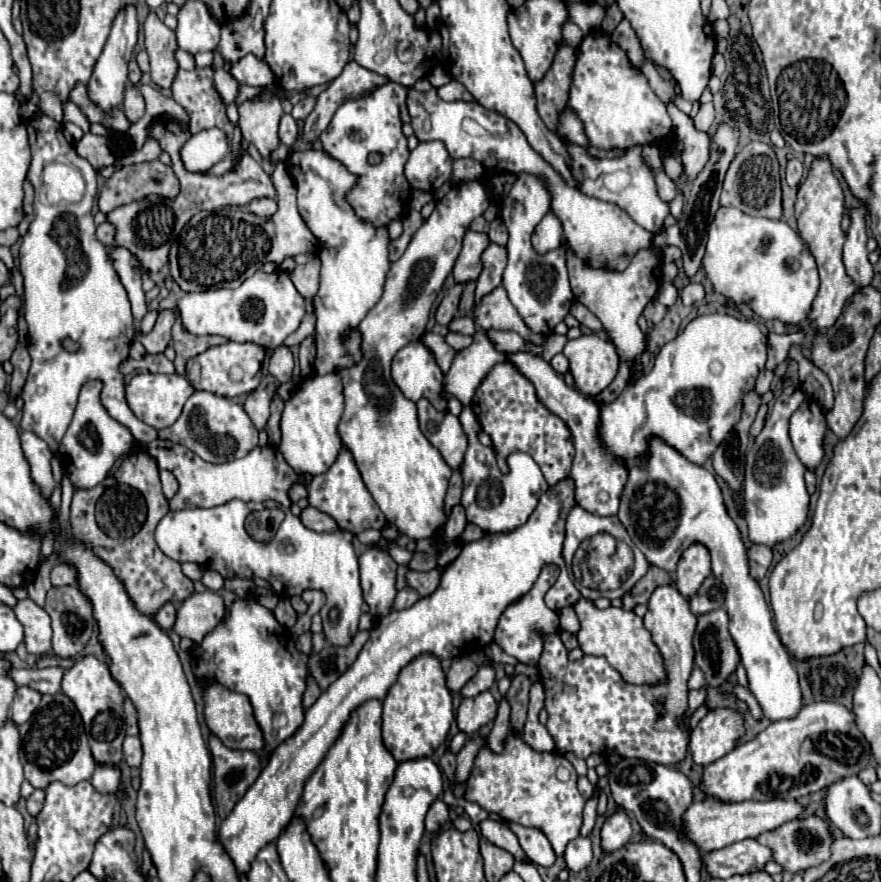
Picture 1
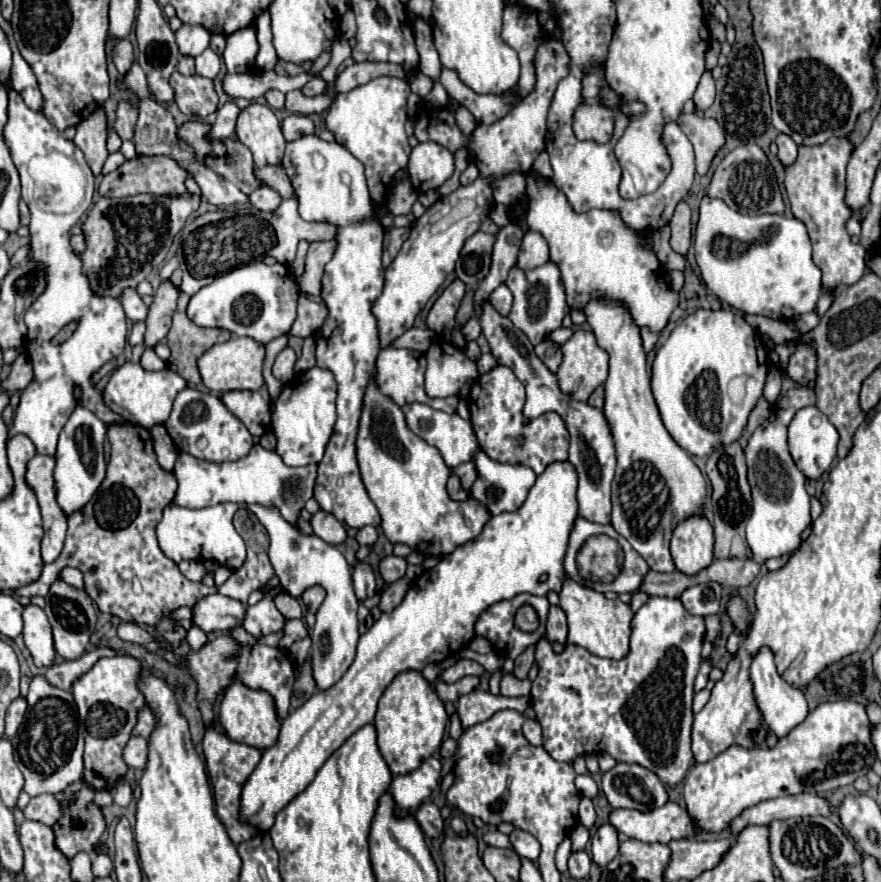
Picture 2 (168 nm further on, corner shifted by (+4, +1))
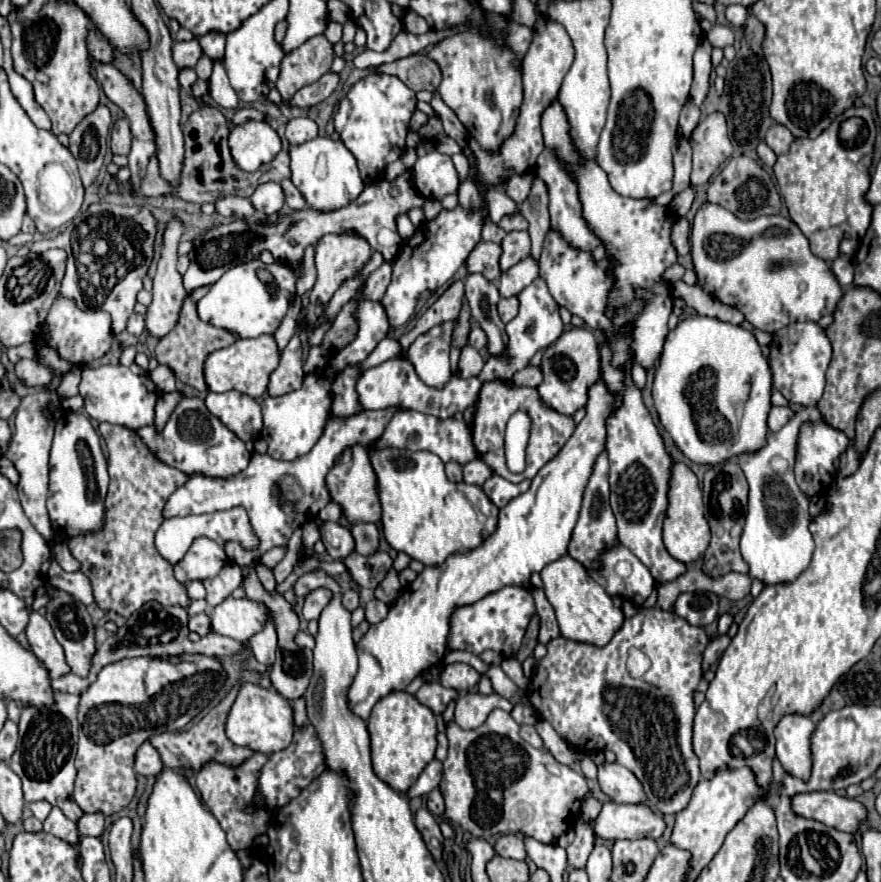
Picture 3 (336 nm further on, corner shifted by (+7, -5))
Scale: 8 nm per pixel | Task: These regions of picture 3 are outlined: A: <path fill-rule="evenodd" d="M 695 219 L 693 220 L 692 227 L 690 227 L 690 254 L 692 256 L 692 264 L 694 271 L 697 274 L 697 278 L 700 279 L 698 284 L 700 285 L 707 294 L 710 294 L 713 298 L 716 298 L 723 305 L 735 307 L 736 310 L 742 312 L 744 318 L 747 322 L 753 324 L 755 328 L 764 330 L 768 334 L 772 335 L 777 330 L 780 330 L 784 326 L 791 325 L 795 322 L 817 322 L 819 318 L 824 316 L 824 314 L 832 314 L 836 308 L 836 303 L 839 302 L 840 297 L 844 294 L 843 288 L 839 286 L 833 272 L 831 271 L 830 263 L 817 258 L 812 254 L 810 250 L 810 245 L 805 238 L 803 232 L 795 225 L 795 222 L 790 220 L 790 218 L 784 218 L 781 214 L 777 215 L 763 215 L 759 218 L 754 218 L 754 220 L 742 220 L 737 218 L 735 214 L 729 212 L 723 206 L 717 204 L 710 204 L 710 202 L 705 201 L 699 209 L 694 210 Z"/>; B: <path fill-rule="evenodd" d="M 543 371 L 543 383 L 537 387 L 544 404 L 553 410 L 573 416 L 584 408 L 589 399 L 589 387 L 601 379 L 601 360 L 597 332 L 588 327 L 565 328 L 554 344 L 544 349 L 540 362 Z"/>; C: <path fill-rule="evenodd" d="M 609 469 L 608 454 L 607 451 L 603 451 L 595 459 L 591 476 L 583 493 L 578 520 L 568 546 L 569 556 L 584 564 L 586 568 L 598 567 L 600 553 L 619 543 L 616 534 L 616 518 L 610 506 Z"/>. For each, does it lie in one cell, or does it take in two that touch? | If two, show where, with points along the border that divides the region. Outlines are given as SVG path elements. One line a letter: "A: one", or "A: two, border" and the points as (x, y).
A: one
B: one
C: one

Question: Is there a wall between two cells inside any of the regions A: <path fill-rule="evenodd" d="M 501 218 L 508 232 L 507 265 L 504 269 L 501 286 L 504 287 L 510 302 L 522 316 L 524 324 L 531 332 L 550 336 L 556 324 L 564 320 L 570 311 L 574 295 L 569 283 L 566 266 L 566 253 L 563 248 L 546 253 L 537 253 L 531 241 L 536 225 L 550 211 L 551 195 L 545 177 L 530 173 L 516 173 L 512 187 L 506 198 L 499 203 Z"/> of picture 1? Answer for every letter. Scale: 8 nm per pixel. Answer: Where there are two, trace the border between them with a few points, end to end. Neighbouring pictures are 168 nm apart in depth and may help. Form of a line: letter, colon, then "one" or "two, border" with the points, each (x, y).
A: one

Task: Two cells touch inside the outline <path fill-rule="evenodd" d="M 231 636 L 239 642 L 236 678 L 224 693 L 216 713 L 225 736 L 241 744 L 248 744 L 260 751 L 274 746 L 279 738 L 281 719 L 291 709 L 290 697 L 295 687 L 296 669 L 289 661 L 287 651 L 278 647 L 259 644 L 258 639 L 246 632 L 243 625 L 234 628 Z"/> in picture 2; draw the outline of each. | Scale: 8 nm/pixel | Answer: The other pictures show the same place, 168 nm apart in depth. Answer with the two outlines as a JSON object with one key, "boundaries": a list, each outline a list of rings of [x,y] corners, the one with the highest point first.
{"boundaries":[[[[243,625],[234,628],[231,636],[239,642],[238,666],[236,668],[236,678],[241,680],[247,688],[254,690],[265,690],[274,698],[279,719],[284,719],[291,709],[290,697],[295,687],[296,669],[293,662],[289,661],[287,651],[278,647],[269,647],[259,644],[258,639],[246,632]]],[[[234,678],[224,693],[219,710],[216,713],[223,726],[225,736],[241,744],[248,744],[260,751],[274,746],[279,738],[281,719],[277,714],[274,698],[265,690],[247,688],[241,680]]]]}

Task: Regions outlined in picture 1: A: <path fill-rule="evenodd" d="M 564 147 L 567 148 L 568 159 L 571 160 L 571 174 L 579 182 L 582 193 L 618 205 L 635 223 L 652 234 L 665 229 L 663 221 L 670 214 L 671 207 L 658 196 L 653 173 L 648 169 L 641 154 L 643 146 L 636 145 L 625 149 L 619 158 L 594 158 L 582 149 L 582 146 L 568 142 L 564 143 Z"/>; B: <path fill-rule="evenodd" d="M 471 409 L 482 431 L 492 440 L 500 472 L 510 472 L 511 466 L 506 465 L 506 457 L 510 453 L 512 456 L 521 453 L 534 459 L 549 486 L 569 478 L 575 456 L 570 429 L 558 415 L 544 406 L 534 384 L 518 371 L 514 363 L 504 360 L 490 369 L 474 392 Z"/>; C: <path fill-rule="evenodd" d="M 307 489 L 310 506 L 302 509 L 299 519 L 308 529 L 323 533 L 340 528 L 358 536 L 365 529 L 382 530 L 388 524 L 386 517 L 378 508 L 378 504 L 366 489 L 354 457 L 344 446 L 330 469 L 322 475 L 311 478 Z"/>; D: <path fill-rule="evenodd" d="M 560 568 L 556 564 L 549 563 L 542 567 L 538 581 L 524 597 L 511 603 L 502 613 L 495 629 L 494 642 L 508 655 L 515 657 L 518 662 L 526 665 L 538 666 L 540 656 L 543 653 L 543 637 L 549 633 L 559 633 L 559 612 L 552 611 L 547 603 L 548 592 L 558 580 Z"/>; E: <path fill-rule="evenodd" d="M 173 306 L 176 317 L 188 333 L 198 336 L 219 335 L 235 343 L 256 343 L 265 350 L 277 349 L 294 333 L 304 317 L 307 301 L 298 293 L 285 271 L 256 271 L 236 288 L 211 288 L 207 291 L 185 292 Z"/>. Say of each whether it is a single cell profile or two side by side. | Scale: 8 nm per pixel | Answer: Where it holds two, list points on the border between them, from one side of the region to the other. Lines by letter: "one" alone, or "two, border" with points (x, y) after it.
A: one
B: one
C: two, border (310, 506), (315, 506), (325, 512), (338, 528)
D: one
E: one

